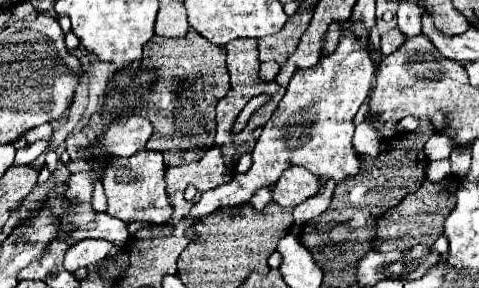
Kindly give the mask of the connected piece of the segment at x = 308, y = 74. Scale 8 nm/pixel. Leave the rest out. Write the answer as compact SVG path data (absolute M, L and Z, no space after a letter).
M351 33L341 37L337 51L325 57L325 61L319 61L309 69L297 69L275 113L263 125L263 133L251 153L253 163L249 171L236 173L229 183L205 191L189 215L199 219L219 207L243 205L257 189L275 185L281 173L291 165L307 167L319 179L319 193L325 189L327 181L341 183L345 177L355 175L359 171L359 159L351 145L355 131L353 117L369 93L373 75L375 65L371 63L367 43Z

